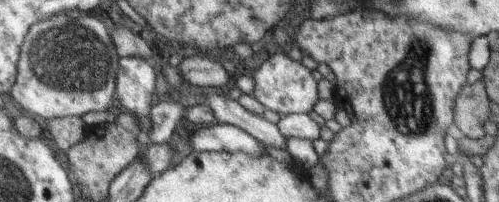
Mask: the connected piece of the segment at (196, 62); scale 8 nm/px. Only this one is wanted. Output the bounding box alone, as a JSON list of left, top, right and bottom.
[177,56,229,87]

